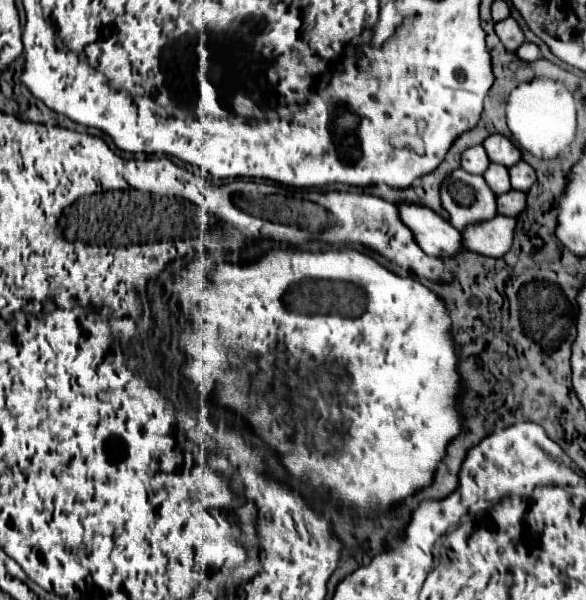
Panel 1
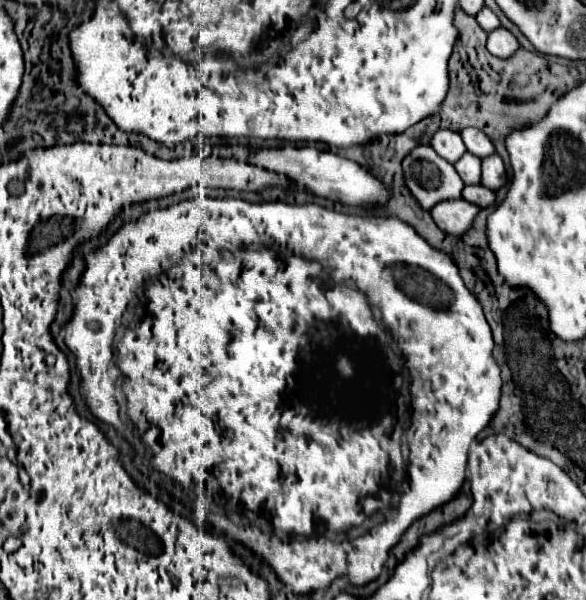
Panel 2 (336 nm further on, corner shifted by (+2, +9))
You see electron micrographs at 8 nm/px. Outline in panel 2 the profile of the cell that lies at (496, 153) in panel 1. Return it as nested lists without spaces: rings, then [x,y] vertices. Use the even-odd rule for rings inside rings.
[[[463,128],[461,132],[461,138],[467,146],[467,150],[479,158],[485,158],[489,154],[495,152],[495,146],[491,144],[491,140],[487,138],[485,132],[481,132],[479,128]]]

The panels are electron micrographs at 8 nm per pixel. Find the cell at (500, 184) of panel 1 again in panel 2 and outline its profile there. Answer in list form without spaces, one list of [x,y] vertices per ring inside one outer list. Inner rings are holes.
[[[465,154],[459,162],[455,162],[455,168],[465,184],[481,184],[481,160],[473,154]]]

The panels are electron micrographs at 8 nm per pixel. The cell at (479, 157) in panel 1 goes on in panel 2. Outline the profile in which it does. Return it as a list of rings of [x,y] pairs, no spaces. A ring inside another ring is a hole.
[[[439,130],[439,132],[435,132],[433,138],[431,138],[431,146],[439,156],[443,156],[451,164],[455,164],[467,152],[461,134],[455,132],[455,130]]]

